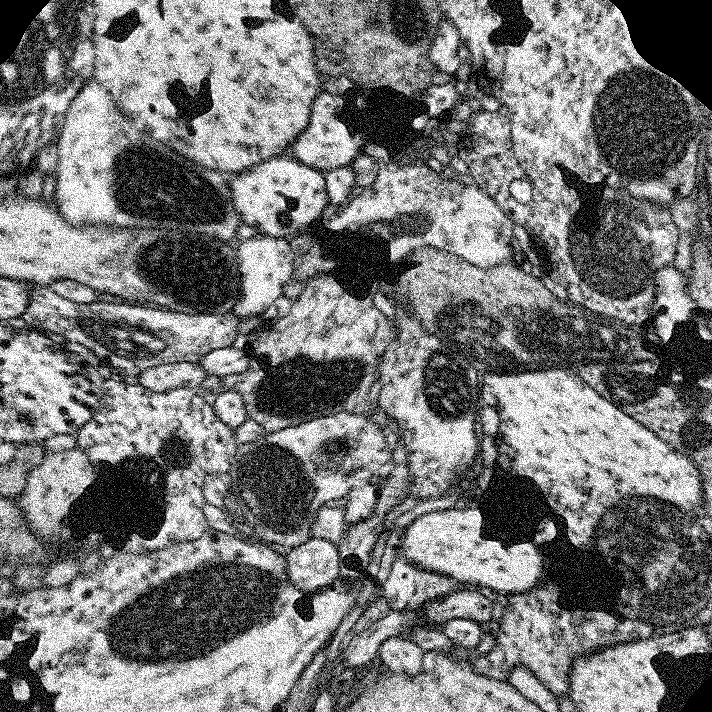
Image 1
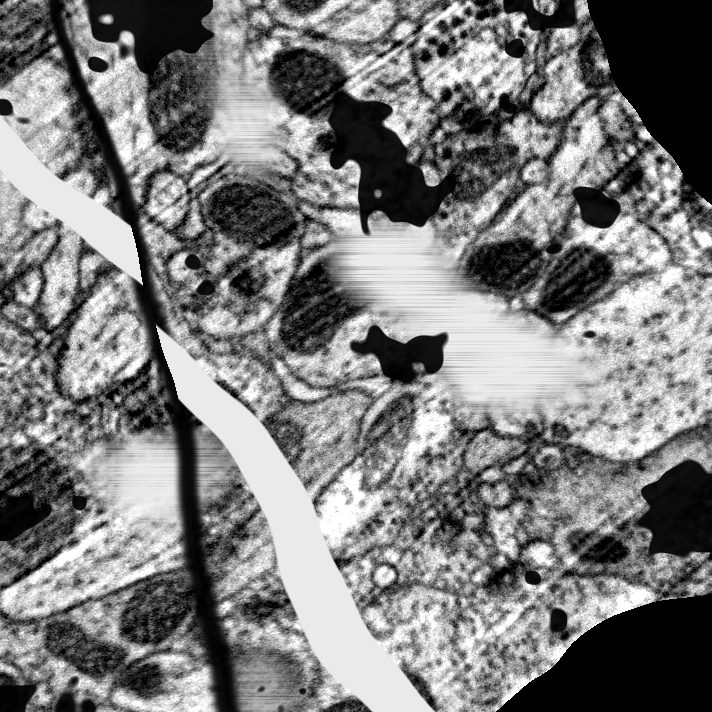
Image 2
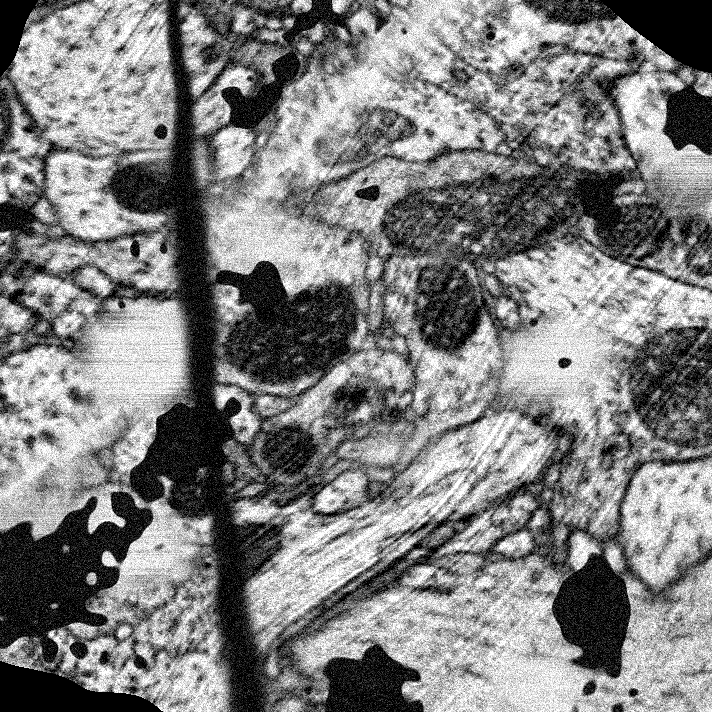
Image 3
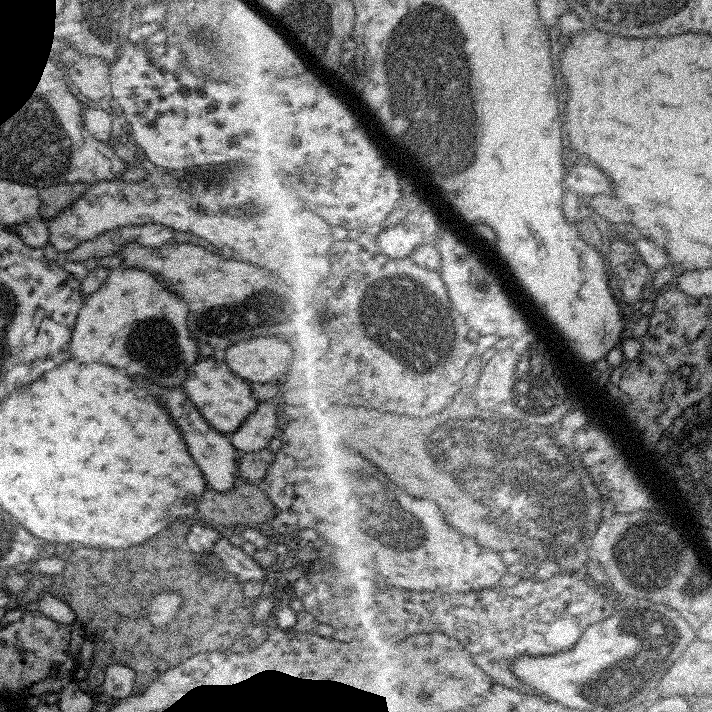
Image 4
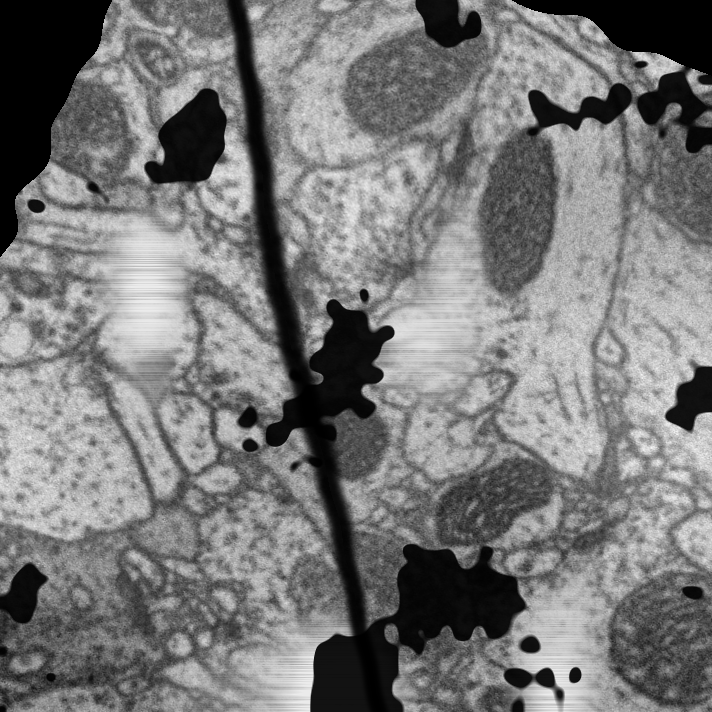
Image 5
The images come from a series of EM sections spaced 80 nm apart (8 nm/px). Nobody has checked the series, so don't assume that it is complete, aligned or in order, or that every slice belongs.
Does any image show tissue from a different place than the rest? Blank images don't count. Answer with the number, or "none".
none

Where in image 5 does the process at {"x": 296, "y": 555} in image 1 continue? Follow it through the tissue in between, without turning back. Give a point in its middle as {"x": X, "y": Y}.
{"x": 485, "y": 389}

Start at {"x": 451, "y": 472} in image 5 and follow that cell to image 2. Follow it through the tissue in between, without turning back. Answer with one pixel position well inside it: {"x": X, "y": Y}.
{"x": 255, "y": 222}

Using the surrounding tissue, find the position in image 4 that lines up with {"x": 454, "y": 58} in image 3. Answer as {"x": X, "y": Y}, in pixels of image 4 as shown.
{"x": 409, "y": 625}

